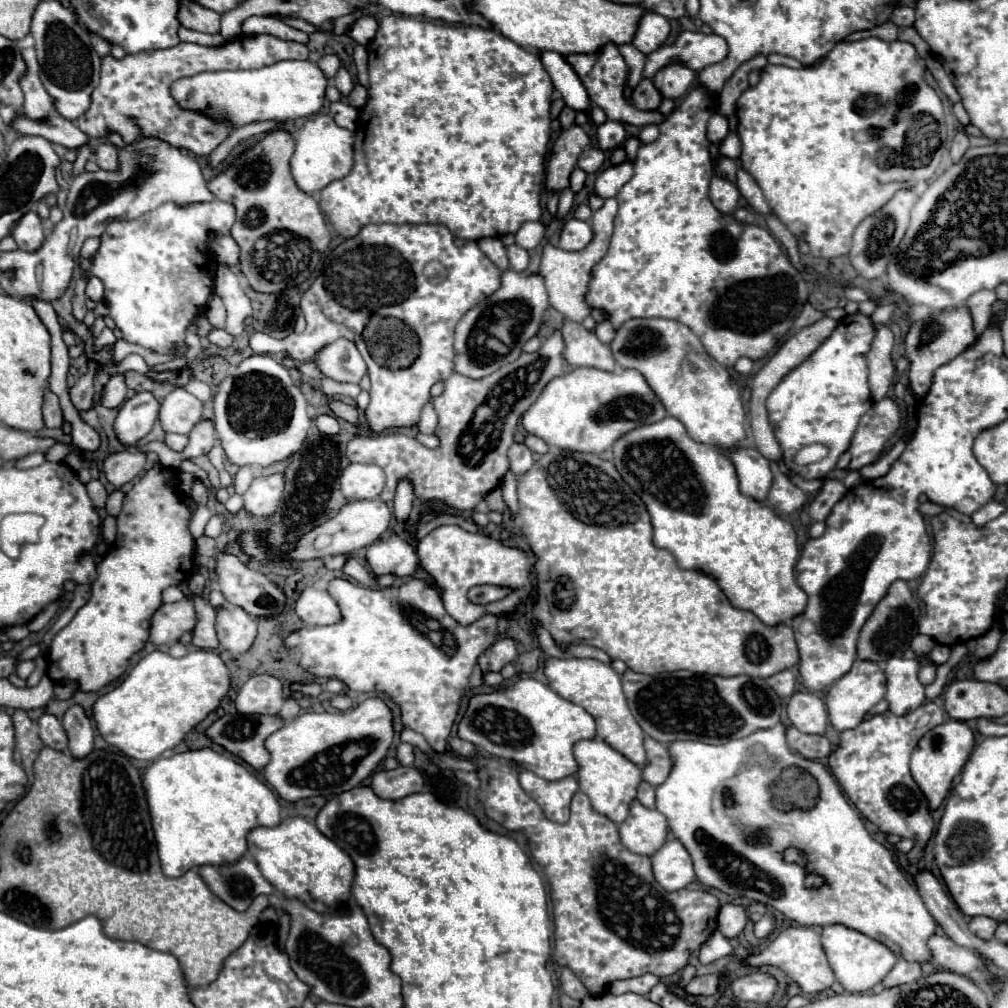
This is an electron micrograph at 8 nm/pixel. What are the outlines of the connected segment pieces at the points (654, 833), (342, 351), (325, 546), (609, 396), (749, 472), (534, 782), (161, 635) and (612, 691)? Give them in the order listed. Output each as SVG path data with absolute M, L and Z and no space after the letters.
M633 800L629 806L629 816L619 824L621 844L635 852L651 856L667 840L667 820L655 808L645 808L639 800Z
M339 338L327 344L325 348L321 348L315 362L325 376L339 380L339 382L357 384L367 372L365 360L361 358L355 342L347 338Z
M381 498L349 502L337 516L333 516L333 520L327 520L325 524L321 524L321 528L315 528L313 532L309 532L309 536L305 536L305 540L301 540L301 552L297 552L297 556L301 556L301 560L309 560L309 558L323 558L327 554L329 556L353 554L377 542L389 530L389 522L391 522L391 510Z
M575 368L573 372L551 380L537 402L525 412L523 428L543 438L551 446L565 450L601 454L613 446L617 436L641 426L663 420L665 406L649 388L637 370L605 372L599 368Z
M741 448L741 452L733 452L729 456L737 468L739 488L745 496L751 496L757 502L765 502L773 476L769 470L769 460L765 460L753 448Z
M523 770L519 772L519 784L541 806L547 820L559 824L565 824L569 820L569 804L573 794L579 790L573 776L549 782L529 770Z
M179 600L173 604L161 604L151 616L149 640L155 646L173 644L187 630L195 628L195 608L191 600Z
M547 658L543 664L543 674L549 680L549 686L565 700L579 704L585 708L597 724L597 738L613 746L625 758L629 758L637 766L645 766L645 748L643 748L643 732L633 714L629 712L621 676L607 664L593 658Z

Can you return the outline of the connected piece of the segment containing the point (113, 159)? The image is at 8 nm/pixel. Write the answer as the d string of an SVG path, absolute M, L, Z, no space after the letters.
M99 142L99 144L95 144L93 154L95 154L95 162L99 168L103 168L103 170L117 168L117 148L113 144Z

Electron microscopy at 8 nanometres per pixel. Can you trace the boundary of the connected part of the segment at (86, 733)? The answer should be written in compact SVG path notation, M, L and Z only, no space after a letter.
M71 706L63 716L63 728L69 738L73 758L85 758L93 750L93 726L81 706Z

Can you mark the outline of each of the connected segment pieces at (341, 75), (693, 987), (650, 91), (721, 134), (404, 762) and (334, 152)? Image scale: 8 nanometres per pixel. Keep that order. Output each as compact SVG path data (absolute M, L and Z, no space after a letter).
M339 68L337 76L335 76L335 86L341 92L341 102L347 102L347 96L353 90L353 80L345 68Z
M709 974L709 976L695 976L687 986L687 994L693 994L693 996L711 996L715 994L719 988L719 976L715 974Z
M643 78L639 82L639 86L633 90L633 96L631 96L633 104L639 108L639 110L657 110L663 96L661 92L653 86L653 80L651 78Z
M713 114L709 118L709 124L707 124L707 136L713 144L721 142L729 132L729 126L727 126L727 118L721 116L721 114Z
M403 742L403 744L397 748L397 760L399 760L399 764L401 764L401 766L411 766L411 764L413 764L413 760L415 760L413 746Z
M315 114L295 134L295 152L291 156L291 172L297 186L307 192L319 192L325 184L347 176L353 168L353 132L335 124L329 114Z

